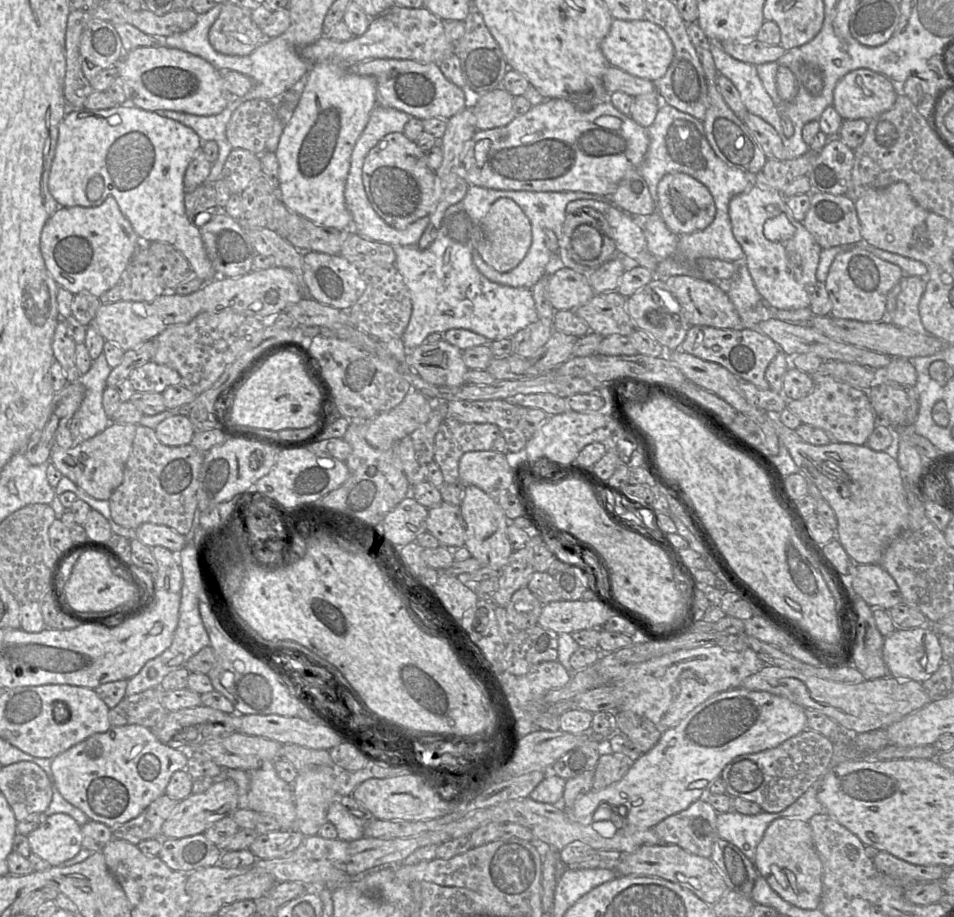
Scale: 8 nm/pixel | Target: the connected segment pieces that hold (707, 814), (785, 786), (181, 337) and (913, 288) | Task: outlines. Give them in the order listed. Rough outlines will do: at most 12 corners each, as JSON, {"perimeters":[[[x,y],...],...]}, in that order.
{"perimeters":[[[700,798],[653,829],[663,844],[711,857],[717,812]],[[806,729],[735,758],[726,794],[778,813],[835,761],[836,746]],[[233,311],[201,313],[152,339],[152,362],[196,395],[266,326]],[[904,276],[892,323],[929,334],[918,310],[925,278]]]}

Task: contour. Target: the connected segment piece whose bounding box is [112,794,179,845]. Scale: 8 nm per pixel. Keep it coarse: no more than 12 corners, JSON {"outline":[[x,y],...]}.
{"outline":[[161,795],[136,818],[112,829],[134,845],[162,839],[179,801]]}

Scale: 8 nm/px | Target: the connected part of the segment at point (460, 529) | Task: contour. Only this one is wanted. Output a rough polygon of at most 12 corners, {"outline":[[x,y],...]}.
{"outline":[[460,506],[428,508],[426,530],[441,546],[464,546]]}

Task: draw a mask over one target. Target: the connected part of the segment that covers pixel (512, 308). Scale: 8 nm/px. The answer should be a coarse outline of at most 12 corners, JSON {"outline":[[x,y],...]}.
{"outline":[[470,185],[429,248],[393,246],[412,301],[407,351],[466,329],[493,342],[539,320],[531,289],[490,281],[474,246],[494,190]]}

